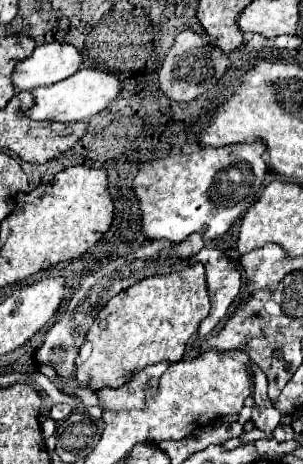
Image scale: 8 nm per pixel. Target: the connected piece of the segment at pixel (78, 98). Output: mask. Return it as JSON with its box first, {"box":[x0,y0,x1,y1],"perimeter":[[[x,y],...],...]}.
{"box":[26,69,122,123],"perimeter":[[[80,69],[76,75],[68,77],[66,81],[60,81],[50,87],[32,89],[36,103],[32,109],[26,111],[26,115],[36,121],[48,119],[48,121],[64,121],[64,123],[88,119],[88,117],[104,111],[120,95],[120,91],[122,91],[122,87],[120,87],[120,79],[116,75],[102,71],[102,69]]]}

